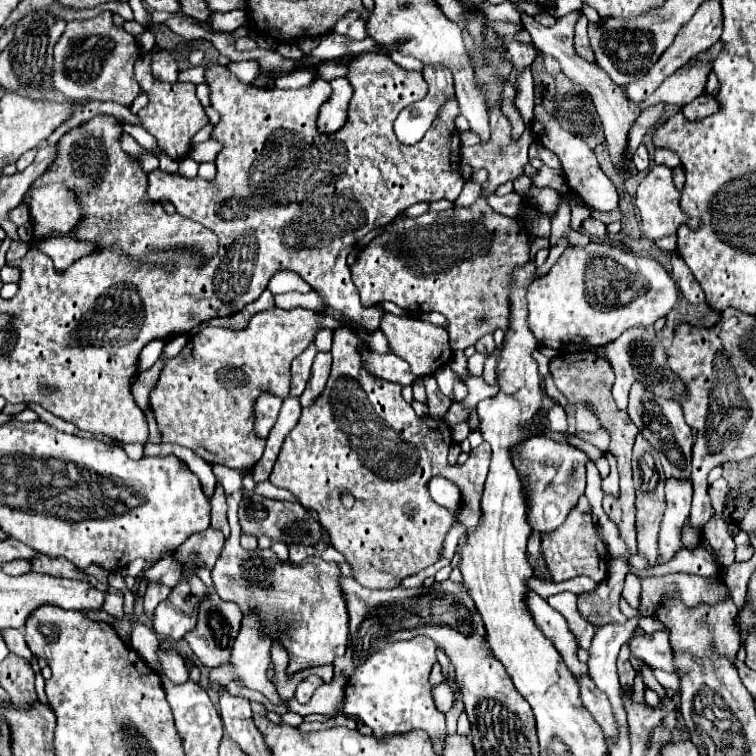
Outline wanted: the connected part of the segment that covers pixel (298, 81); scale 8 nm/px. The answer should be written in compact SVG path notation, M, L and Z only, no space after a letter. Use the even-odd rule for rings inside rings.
M300 69L274 81L276 87L281 89L297 89L308 85L313 80L313 73L307 69Z

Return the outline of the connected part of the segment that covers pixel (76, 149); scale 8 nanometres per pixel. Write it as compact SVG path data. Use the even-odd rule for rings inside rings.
M97 115L59 139L55 161L33 183L31 189L51 183L67 185L67 189L75 193L77 205L81 209L79 223L67 235L79 241L93 241L95 251L117 245L139 265L147 263L147 255L153 249L157 253L187 251L193 257L199 253L203 263L217 255L217 235L213 235L203 225L181 217L179 213L167 215L161 203L147 199L147 173L123 153L119 145L119 125L111 115Z

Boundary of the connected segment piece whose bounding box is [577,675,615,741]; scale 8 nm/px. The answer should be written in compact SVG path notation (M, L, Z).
M581 675L577 677L579 683L579 695L583 705L589 709L589 713L595 717L595 721L601 725L605 739L613 739L615 737L615 721L611 717L611 705L607 701L607 695L603 691L597 689L595 681L591 681L589 675Z

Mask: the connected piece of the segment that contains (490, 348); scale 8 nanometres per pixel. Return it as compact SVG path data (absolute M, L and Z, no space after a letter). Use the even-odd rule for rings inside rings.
M488 333L481 337L475 344L477 353L483 353L483 355L491 355L496 350L496 344L493 339L493 334Z

